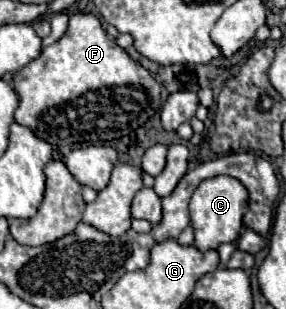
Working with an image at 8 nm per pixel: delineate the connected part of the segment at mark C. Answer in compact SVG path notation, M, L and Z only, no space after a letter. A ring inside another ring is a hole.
M216 176L204 180L190 200L190 224L194 228L194 246L200 252L216 250L224 242L236 242L242 230L242 216L248 210L246 188L230 176Z

